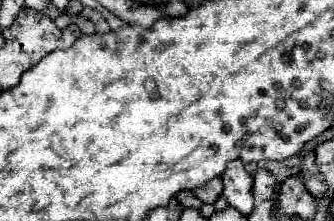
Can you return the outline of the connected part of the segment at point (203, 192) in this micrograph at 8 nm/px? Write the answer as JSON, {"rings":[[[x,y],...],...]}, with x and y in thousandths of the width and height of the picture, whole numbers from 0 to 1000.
{"rings":[[[638,805],[638,814],[626,814],[620,833],[584,851],[578,878],[584,878],[590,896],[602,896],[608,914],[638,923],[638,914],[650,905],[650,887],[662,878],[662,860],[668,860],[668,842],[662,842],[662,805]]]}

